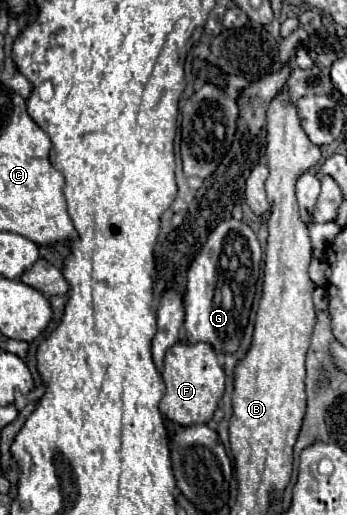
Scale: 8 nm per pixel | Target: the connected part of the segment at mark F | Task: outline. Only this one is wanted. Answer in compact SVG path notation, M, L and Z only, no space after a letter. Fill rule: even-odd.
M180 340L166 352L162 378L166 382L166 394L160 400L160 412L168 420L182 426L206 424L212 420L212 414L218 408L218 400L224 394L224 382L226 382L226 374L218 364L212 346L208 346L206 342L188 344L186 340Z

